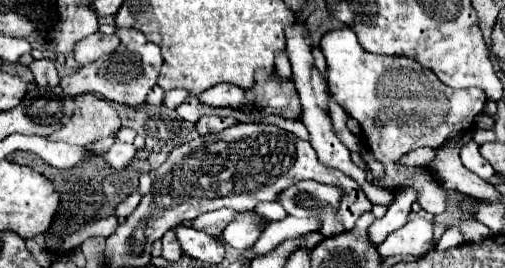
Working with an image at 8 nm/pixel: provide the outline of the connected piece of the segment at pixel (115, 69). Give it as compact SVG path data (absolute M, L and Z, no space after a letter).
M115 28L115 34L119 38L123 38L121 46L117 48L115 54L111 54L111 60L107 60L107 64L111 66L83 66L79 68L73 76L63 76L61 78L61 88L65 94L85 94L85 92L95 92L101 94L107 100L119 102L119 104L143 104L147 94L151 92L151 88L157 84L157 76L159 70L163 66L163 56L161 56L161 48L153 42L149 42L145 38L143 32L133 30L133 28Z

